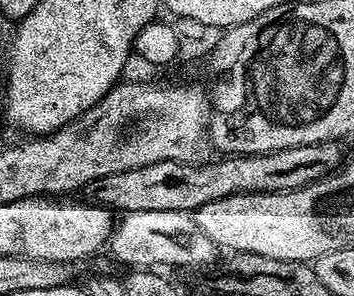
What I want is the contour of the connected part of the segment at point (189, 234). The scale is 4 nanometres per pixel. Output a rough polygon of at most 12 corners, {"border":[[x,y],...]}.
{"border":[[190,212],[122,214],[109,250],[135,269],[220,260]]}

